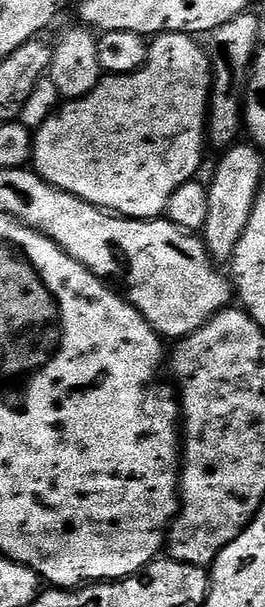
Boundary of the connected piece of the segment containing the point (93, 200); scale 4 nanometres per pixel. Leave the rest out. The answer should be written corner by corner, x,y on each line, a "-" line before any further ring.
164,32
150,41
147,63
126,74
100,79
88,96
64,103
34,133
34,171
42,180
90,204
129,220
162,217
173,190
200,175
203,147
209,144
207,118
213,87
213,60
194,35

